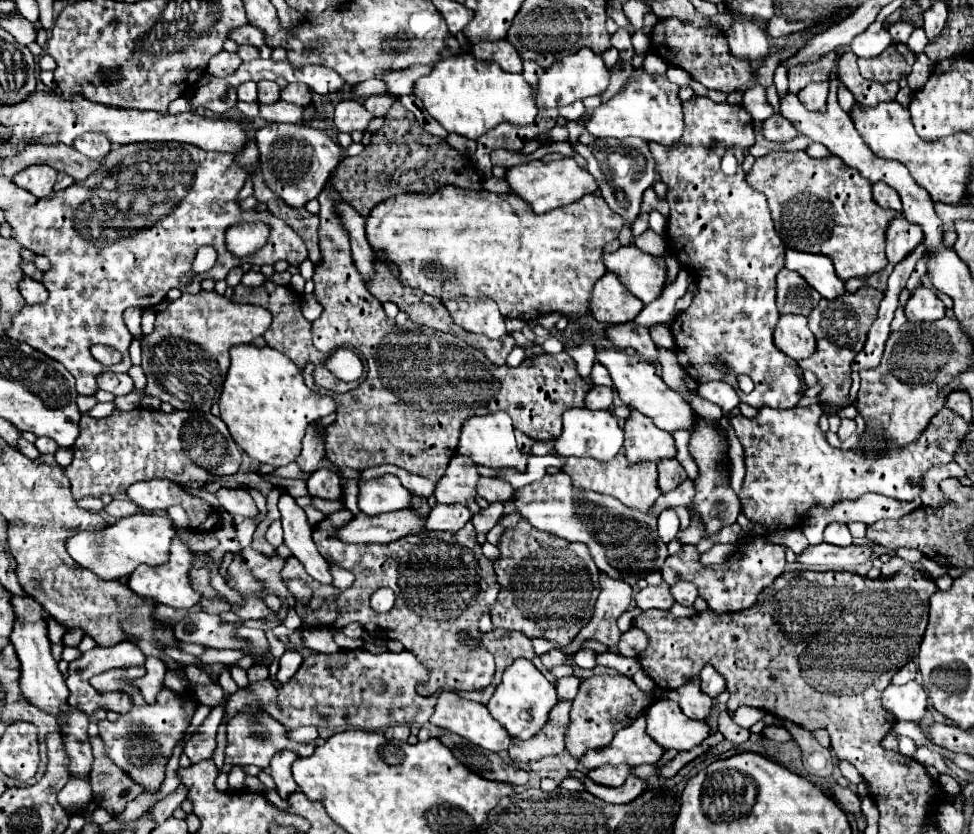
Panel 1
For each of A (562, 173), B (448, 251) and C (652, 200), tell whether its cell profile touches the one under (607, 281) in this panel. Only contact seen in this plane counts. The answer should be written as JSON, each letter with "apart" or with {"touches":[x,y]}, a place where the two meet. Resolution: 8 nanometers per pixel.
{"A":"apart","B":{"touches":[591,293]},"C":"apart"}

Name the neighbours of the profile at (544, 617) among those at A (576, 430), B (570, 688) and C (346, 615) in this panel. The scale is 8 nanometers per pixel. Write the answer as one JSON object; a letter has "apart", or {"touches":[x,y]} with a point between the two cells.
{"A":"apart","B":"apart","C":{"touches":[496,580]}}

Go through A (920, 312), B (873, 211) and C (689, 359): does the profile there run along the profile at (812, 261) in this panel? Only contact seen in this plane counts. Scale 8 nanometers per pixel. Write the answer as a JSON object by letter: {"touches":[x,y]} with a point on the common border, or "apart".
{"A":"apart","B":{"touches":[819,254]},"C":{"touches":[784,258]}}

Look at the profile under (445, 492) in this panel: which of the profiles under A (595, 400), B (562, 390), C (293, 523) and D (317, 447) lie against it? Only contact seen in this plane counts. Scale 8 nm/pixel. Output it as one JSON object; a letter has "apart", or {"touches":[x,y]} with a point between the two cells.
{"A":"apart","B":{"touches":[447,466]},"C":"apart","D":"apart"}

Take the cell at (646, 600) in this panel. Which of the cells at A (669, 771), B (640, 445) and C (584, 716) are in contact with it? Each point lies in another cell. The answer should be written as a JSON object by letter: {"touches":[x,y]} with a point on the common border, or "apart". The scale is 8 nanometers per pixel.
{"A":"apart","B":"apart","C":"apart"}

